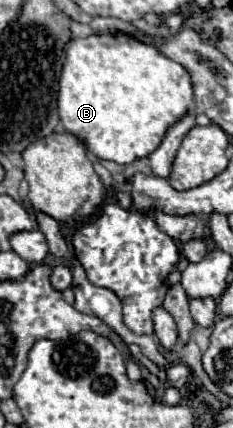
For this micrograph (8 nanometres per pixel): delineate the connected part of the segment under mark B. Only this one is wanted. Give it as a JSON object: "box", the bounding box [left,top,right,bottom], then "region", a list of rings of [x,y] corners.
{"box":[58,33,194,163],"region":[[[122,33],[70,39],[66,45],[66,61],[58,85],[58,115],[64,129],[76,135],[88,153],[114,163],[132,163],[136,159],[148,157],[158,147],[158,143],[162,143],[166,127],[170,127],[174,119],[186,115],[194,99],[190,75],[186,75],[182,65],[166,59],[154,45],[142,43]]]}

